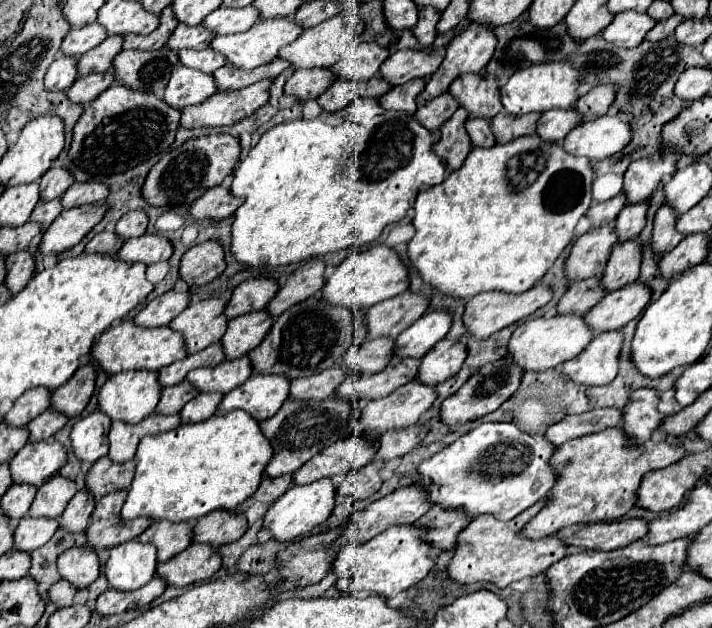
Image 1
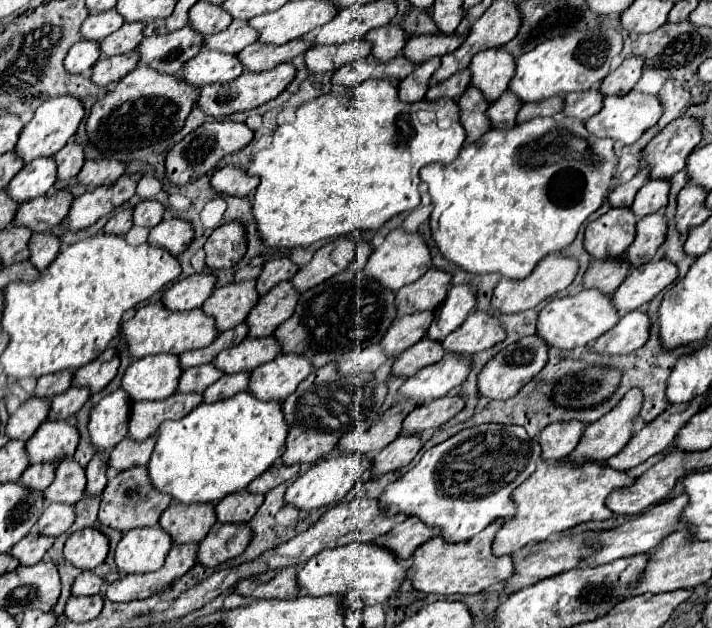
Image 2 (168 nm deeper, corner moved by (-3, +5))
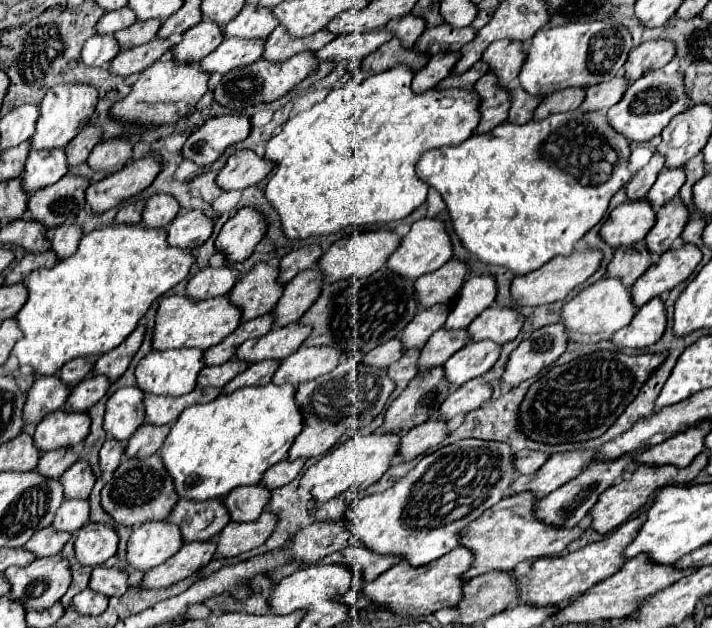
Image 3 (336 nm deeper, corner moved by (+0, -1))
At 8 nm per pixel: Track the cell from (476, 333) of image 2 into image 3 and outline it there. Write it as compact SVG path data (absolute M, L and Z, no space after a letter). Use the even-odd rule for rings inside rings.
M489 307L481 315L473 319L473 323L467 327L467 333L471 341L493 341L499 345L505 345L507 341L513 341L523 325L523 317L507 307Z

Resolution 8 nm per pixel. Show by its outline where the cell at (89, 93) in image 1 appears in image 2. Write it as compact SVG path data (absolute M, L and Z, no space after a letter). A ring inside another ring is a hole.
M128 51L114 57L100 57L92 69L92 81L96 85L110 85L114 81L120 81L124 75L138 67L138 61L138 51Z

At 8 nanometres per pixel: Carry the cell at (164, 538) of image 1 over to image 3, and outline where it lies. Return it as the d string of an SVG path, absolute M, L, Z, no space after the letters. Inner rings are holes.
M179 499L173 507L167 523L173 523L181 529L183 543L191 541L209 541L221 533L229 523L229 513L225 505L217 501L187 501Z

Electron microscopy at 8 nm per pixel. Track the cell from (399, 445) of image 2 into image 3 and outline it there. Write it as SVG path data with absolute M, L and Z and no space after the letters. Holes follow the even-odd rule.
M429 419L413 429L409 429L407 433L401 435L401 443L397 449L397 459L401 463L413 461L419 455L425 455L429 449L437 447L443 439L447 437L447 429L445 429L445 421L439 419Z

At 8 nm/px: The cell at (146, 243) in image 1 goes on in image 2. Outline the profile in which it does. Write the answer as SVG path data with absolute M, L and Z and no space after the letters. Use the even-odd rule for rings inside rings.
M172 217L164 219L150 231L148 243L164 247L172 251L172 255L180 255L182 251L186 251L186 243L190 245L192 239L194 239L194 225L188 219Z

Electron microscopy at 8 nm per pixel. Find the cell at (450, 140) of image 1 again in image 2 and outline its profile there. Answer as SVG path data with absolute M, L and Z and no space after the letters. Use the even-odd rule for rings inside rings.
M470 85L464 95L458 99L460 107L460 119L466 129L466 143L474 143L476 137L484 135L490 129L490 121L486 117L486 109L490 107L490 101L482 95L480 89Z

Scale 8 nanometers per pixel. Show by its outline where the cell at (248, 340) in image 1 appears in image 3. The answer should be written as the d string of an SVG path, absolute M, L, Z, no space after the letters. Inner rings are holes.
M307 269L289 281L283 289L281 299L273 307L273 327L295 323L317 299L321 291L321 275L317 269Z

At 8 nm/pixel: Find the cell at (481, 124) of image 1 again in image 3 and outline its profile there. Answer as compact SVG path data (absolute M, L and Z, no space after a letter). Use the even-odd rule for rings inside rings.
M515 89L515 91L509 91L511 95L511 107L509 107L509 117L507 117L507 123L527 123L531 119L531 113L533 109L539 105L541 97L533 97L533 95L527 95L523 89Z

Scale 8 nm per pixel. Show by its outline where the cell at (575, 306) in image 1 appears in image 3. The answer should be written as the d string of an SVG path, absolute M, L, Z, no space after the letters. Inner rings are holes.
M637 243L633 247L621 247L615 251L613 259L605 269L605 277L619 279L625 287L631 287L651 265L651 253L647 251L645 243Z

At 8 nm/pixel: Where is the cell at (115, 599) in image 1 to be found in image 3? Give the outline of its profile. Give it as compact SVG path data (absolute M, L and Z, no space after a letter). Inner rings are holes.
M215 541L187 543L163 565L147 571L141 583L135 583L131 587L133 589L163 589L177 581L183 581L185 577L197 573L201 567L205 567L213 559L215 547L217 547Z

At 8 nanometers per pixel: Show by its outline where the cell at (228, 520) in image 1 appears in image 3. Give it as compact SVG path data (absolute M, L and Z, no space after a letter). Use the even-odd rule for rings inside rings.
M249 485L249 487L233 489L233 493L229 493L229 497L223 497L223 505L227 507L227 511L231 515L231 521L245 523L245 521L253 521L261 515L265 505L269 503L269 497L271 497L271 493L265 487Z

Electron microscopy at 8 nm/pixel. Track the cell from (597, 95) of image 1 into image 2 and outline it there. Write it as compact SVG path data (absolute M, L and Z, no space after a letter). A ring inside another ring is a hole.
M628 57L622 61L622 65L618 69L612 71L612 75L608 75L608 79L602 83L600 91L604 91L606 95L624 95L628 93L636 81L640 79L644 69L644 57Z

